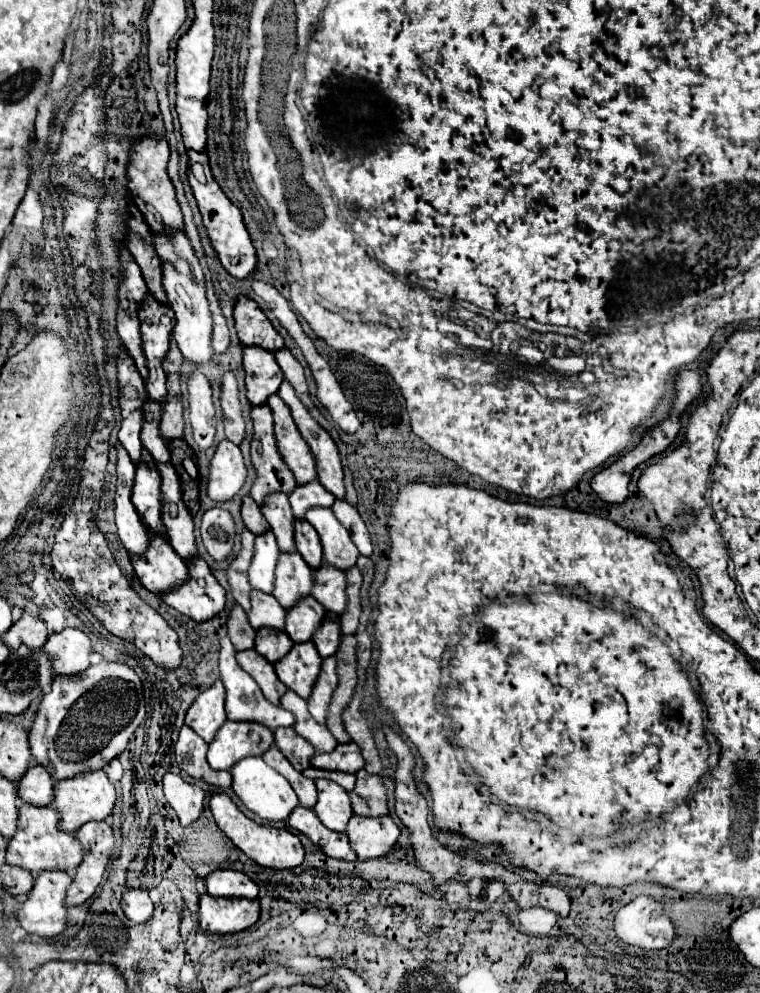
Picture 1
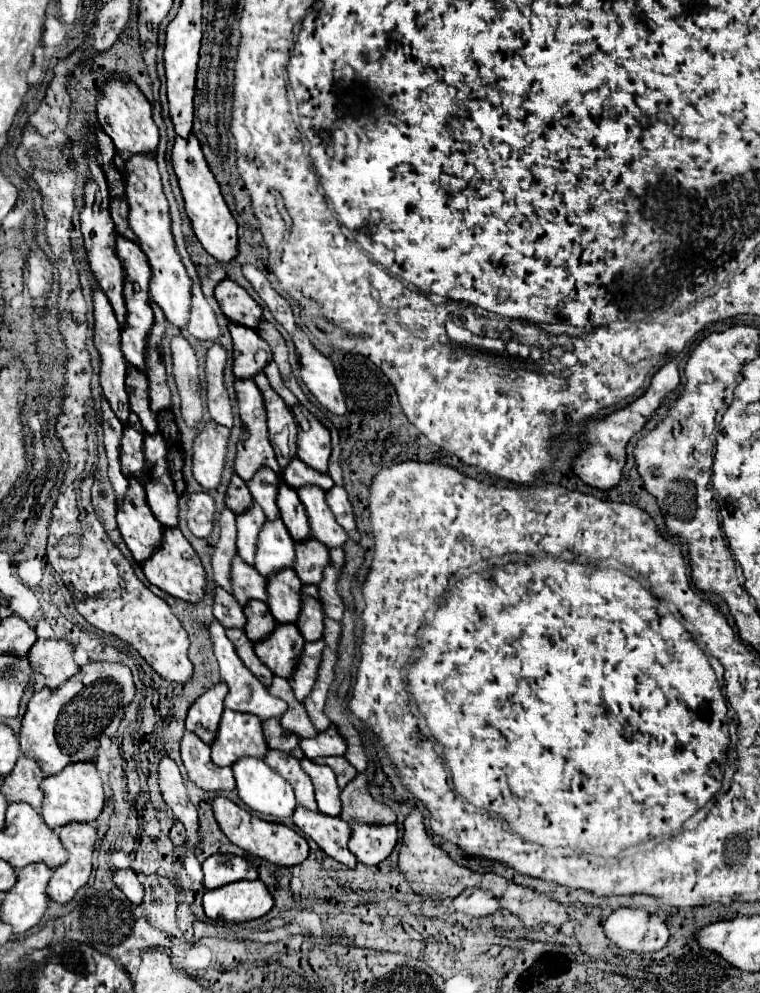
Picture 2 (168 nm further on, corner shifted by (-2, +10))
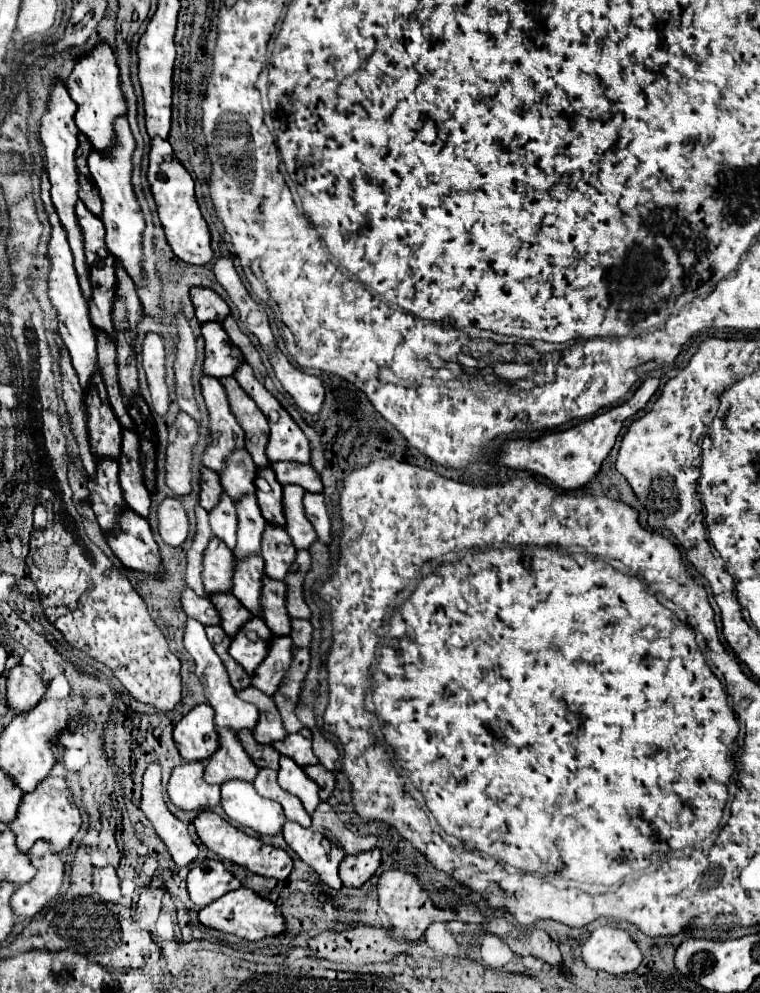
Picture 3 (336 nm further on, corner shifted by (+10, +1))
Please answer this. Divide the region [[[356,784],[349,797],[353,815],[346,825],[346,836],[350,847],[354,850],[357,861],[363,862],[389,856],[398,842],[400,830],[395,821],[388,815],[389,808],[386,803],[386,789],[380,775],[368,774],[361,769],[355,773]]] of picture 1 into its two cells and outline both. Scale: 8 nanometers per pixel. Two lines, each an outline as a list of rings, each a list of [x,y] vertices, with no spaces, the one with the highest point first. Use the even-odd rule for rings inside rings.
[[[361,769],[355,776],[356,784],[349,793],[353,815],[371,818],[387,816],[386,789],[380,775],[368,774]]]
[[[352,815],[345,833],[357,861],[363,862],[389,856],[401,834],[398,828],[389,815],[378,818]]]

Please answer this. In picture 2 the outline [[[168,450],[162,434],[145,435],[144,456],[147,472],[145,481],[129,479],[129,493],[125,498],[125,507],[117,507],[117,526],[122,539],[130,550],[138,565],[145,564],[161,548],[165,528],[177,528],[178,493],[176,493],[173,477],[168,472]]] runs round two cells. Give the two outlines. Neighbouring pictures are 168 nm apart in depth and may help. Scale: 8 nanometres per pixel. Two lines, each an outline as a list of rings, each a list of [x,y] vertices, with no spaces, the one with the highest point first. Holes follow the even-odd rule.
[[[162,434],[145,435],[144,456],[147,472],[145,472],[144,490],[147,504],[158,522],[165,528],[177,528],[178,493],[176,493],[173,477],[168,472],[168,450]]]
[[[129,479],[129,493],[125,498],[125,507],[117,507],[116,520],[122,539],[138,565],[145,564],[146,560],[150,560],[154,552],[161,548],[165,526],[158,522],[150,510],[150,505],[147,504],[143,481]]]

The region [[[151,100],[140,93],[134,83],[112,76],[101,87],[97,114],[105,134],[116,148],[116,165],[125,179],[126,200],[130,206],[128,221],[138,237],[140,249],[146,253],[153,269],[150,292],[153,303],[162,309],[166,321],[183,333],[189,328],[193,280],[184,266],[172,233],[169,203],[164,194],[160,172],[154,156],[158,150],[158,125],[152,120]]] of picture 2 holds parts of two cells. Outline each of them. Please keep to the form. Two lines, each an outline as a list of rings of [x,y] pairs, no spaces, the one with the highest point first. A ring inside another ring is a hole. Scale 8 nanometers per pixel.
[[[118,75],[110,77],[101,87],[97,103],[98,120],[101,121],[103,132],[110,136],[116,148],[116,165],[122,177],[125,177],[123,165],[129,163],[135,155],[156,155],[160,134],[158,125],[152,120],[152,109],[151,100],[145,98],[134,83],[127,83],[119,79]]]
[[[135,155],[129,163],[123,165],[125,169],[126,200],[130,206],[128,221],[130,227],[138,237],[140,249],[146,253],[153,269],[153,279],[150,282],[150,292],[153,303],[162,309],[166,321],[183,333],[189,328],[191,315],[193,280],[184,266],[182,258],[176,248],[176,241],[172,233],[172,219],[169,203],[164,194],[160,172],[154,157]]]

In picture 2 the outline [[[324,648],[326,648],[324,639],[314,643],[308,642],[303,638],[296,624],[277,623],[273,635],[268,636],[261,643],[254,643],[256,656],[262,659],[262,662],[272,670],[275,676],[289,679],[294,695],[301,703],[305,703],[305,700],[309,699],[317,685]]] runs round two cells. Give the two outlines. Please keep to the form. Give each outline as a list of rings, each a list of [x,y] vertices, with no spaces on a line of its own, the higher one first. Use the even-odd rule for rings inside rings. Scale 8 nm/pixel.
[[[277,623],[273,635],[254,643],[254,649],[275,676],[293,679],[306,642],[296,624]]]
[[[324,639],[314,643],[307,641],[302,650],[301,659],[298,661],[297,673],[293,679],[289,679],[294,695],[301,703],[305,703],[305,700],[309,699],[317,685],[324,648],[326,648]]]

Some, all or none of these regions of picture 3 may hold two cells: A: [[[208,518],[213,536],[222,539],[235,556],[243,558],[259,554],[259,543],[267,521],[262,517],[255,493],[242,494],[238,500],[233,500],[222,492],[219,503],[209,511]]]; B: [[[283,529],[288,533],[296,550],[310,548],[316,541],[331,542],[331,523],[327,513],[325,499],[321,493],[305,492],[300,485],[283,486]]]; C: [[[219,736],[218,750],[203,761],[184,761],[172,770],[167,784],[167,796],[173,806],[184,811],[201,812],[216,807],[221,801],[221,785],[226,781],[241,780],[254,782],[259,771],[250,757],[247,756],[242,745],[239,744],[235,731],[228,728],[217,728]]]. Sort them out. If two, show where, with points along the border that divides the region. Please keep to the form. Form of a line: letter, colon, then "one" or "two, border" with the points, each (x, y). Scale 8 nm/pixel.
A: two, border (234, 500), (237, 528), (236, 543), (233, 550)
B: two, border (305, 492), (302, 497), (302, 508), (305, 517), (316, 534), (317, 540)
C: two, border (204, 763), (203, 778), (220, 786)

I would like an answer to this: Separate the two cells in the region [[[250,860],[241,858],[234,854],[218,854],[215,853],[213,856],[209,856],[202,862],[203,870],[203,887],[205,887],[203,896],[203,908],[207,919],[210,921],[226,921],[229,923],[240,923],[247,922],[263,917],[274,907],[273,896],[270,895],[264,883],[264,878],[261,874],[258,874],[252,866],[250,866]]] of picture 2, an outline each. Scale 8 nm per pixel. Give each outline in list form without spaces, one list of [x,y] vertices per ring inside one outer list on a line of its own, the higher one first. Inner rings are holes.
[[[218,854],[209,856],[202,862],[203,887],[213,890],[242,880],[255,880],[261,877],[252,866],[250,860],[234,854]]]
[[[262,877],[205,891],[203,908],[210,921],[247,922],[263,917],[274,907],[273,896]]]

